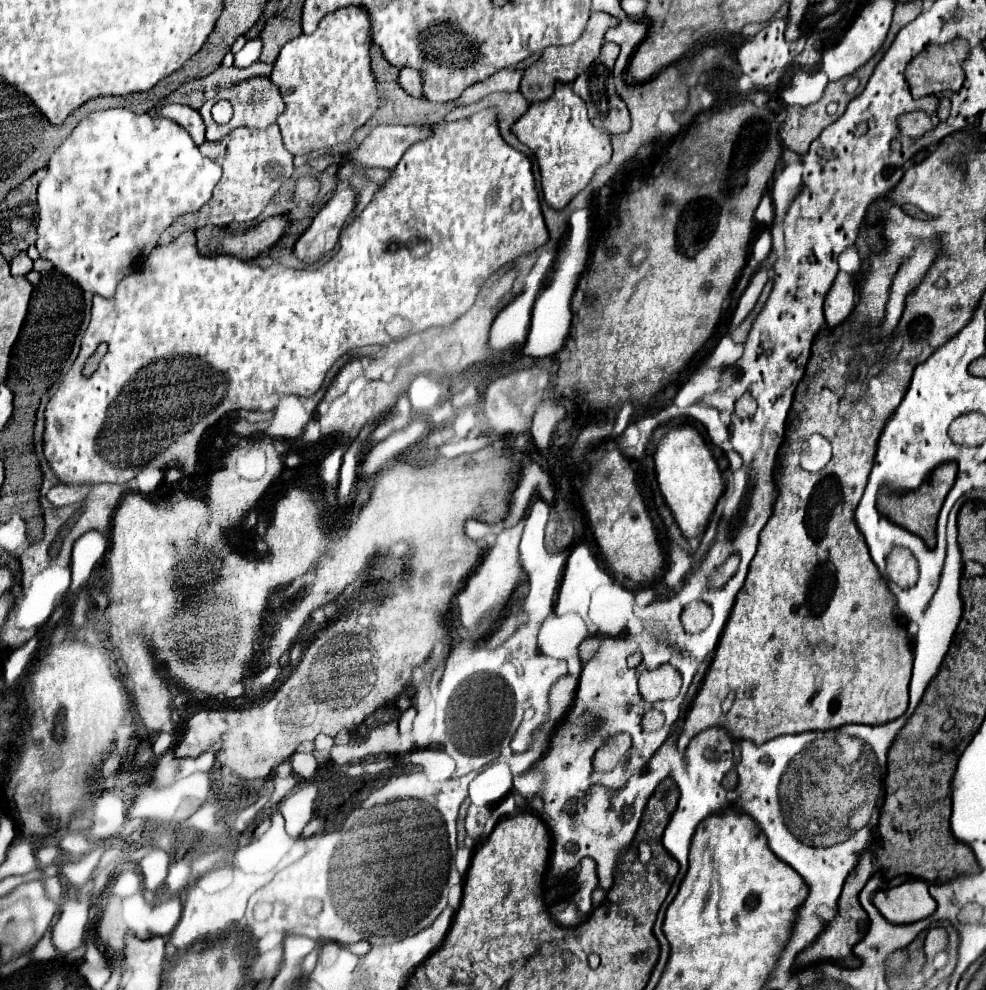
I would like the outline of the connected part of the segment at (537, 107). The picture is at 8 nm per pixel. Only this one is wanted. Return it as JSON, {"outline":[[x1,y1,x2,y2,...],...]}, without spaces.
{"outline":[[556,84,554,96,530,104,524,116,516,120,510,130,538,158,544,200,554,210,562,210,578,192,582,192,594,178,596,170,608,164,612,156,610,136,592,126,586,114,584,100,574,94,570,84]]}

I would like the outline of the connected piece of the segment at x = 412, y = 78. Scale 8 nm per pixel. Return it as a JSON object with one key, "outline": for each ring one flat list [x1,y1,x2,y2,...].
{"outline":[[402,68,400,70,400,76,398,76,398,82,400,86,412,94,414,98,422,98,424,96,424,90,422,90,422,76,418,70,412,70,412,68]]}

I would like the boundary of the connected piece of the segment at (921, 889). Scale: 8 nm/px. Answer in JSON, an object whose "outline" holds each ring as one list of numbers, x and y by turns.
{"outline":[[914,878,890,890,878,890,872,896,872,904,892,924,918,922,936,910,936,902,928,894,928,884]]}

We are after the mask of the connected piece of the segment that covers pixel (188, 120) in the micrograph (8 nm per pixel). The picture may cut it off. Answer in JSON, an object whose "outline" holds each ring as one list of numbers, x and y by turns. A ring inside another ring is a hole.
{"outline":[[166,104,164,108,158,110,158,114,164,116,164,118,170,118,174,122,178,122,180,126,184,126,190,132,190,136,192,136,192,140,194,140,196,146,200,146,206,140,204,138,206,126,204,126,204,120,202,120,202,116,200,116,198,110,194,110,190,106,184,106,184,104]]}

